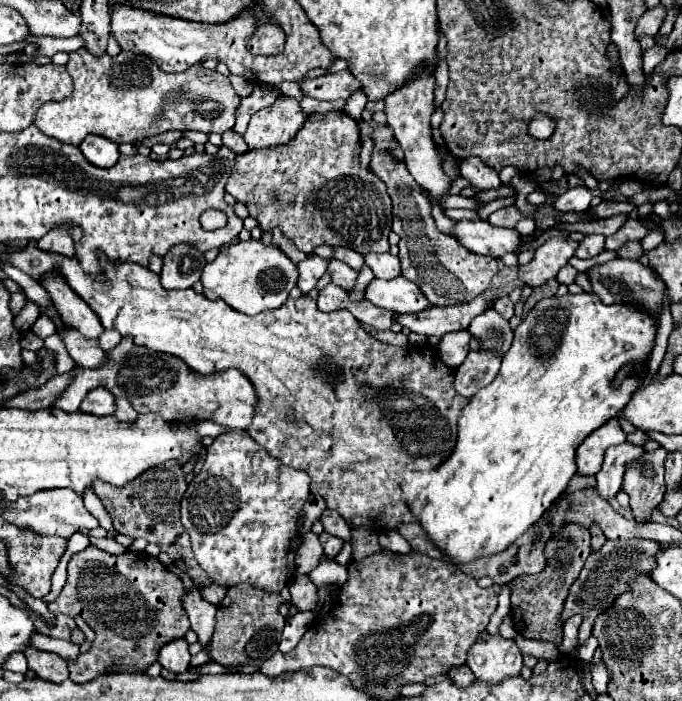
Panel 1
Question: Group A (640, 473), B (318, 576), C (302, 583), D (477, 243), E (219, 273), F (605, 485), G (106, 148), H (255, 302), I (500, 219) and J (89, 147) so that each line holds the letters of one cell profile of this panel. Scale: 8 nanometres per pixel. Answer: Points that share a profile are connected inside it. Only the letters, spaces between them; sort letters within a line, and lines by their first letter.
A
B
C
D
E H
F
G J
I

